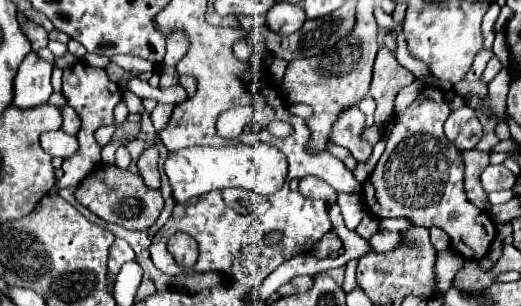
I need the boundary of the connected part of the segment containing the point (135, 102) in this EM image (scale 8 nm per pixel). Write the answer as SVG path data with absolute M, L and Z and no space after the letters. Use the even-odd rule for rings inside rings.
M125 91L125 97L123 97L123 101L125 101L125 105L127 105L127 109L129 109L129 113L143 113L145 111L145 107L143 107L143 101L139 99L139 97L133 97L129 91Z

